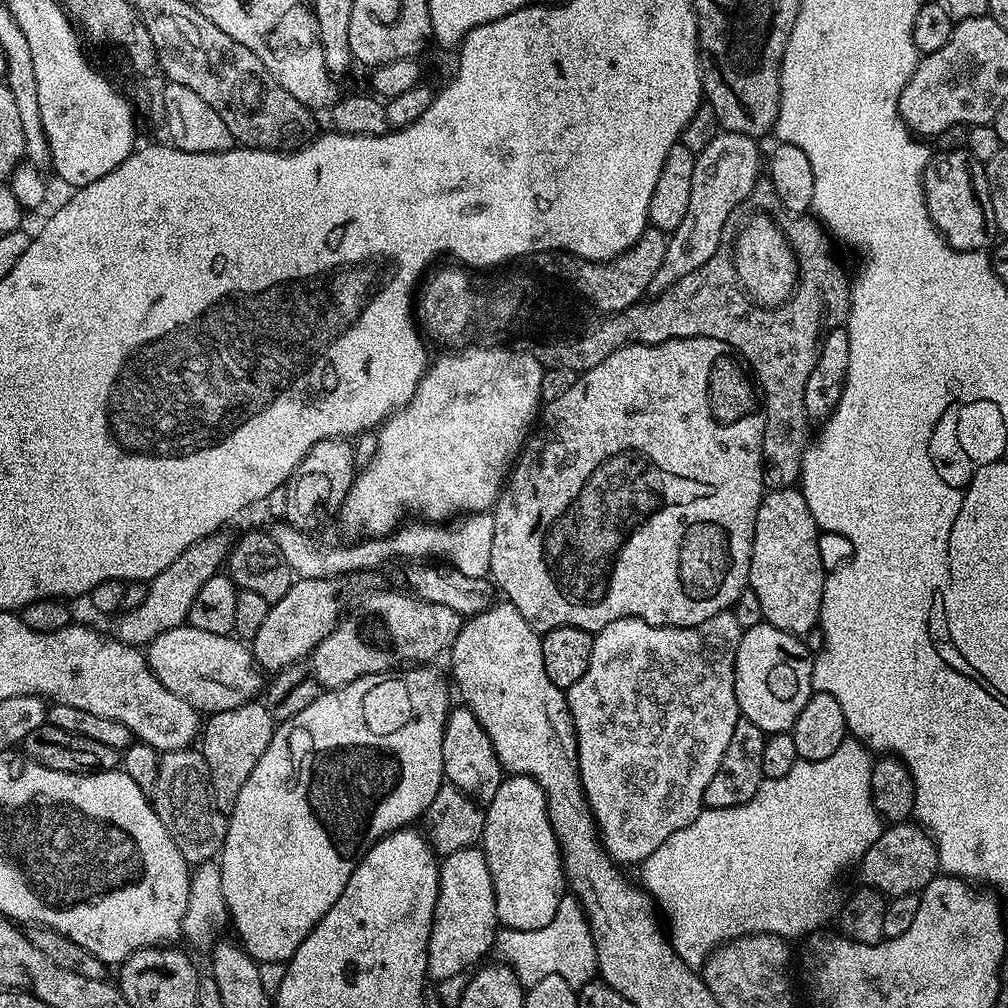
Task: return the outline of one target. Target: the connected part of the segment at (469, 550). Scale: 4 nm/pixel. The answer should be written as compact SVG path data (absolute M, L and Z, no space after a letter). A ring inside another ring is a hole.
M491 511L464 514L455 522L448 522L443 526L436 522L420 522L415 528L414 525L405 523L395 534L364 538L361 539L362 542L356 544L334 546L313 545L303 529L298 529L285 520L276 520L271 524L268 533L281 551L282 558L290 566L293 575L304 580L336 580L339 575L370 570L398 556L405 556L405 561L408 562L416 562L421 558L428 562L443 562L445 565L460 568L462 574L487 577L490 566L490 542L494 542ZM456 522L457 524L452 524Z

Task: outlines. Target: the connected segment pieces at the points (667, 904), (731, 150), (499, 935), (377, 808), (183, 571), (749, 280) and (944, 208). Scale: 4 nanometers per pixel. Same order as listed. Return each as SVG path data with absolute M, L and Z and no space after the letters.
M846 738L830 758L800 760L790 774L765 780L758 786L758 794L742 806L701 808L690 826L674 830L644 860L639 869L642 887L658 902L672 948L686 966L703 969L704 961L720 945L739 936L769 932L785 938L807 938L819 933L820 927L837 915L838 900L836 904L832 887L851 864L859 865L882 831L882 818L876 813L870 786L873 759L873 753L859 740Z
M720 130L710 144L696 154L694 179L690 182L690 206L686 206L686 218L682 218L682 222L678 222L678 226L668 236L666 258L662 258L662 266L658 266L658 274L650 282L649 293L665 292L674 282L678 282L678 278L684 278L686 274L698 270L698 266L710 262L710 258L721 251L720 239L724 236L724 227L727 226L732 211L751 194L756 179L759 176L761 179L762 176L762 156L760 160L760 148L756 144L759 143L746 134Z
M566 894L558 902L558 914L538 930L514 930L501 927L496 933L495 951L501 952L503 959L516 972L520 983L530 986L546 974L558 974L570 982L574 989L581 989L597 975L596 947L592 937L592 927L588 925L588 916L584 913L579 900Z
M412 666L401 672L393 670L390 672L379 672L378 674L366 674L362 678L358 678L354 682L350 682L341 688L330 688L321 691L320 696L314 698L314 702L310 702L310 706L306 706L306 710L294 714L294 718L281 720L275 725L272 737L270 738L270 746L266 746L266 754L262 754L262 758L258 758L258 766L254 766L254 770L250 770L250 778L246 778L246 786L242 786L242 790L238 793L238 802L234 802L231 813L228 816L228 833L224 839L224 850L218 857L220 877L222 878L222 894L224 895L226 906L228 907L231 927L233 929L236 927L235 939L244 951L261 965L266 966L266 964L280 963L280 965L283 965L285 962L291 960L294 953L298 950L298 946L302 946L302 942L312 933L312 929L315 928L317 922L328 913L330 906L334 906L334 902L338 902L342 890L346 890L346 882L350 882L350 874L354 874L354 870L359 866L360 859L364 857L383 836L389 836L392 832L399 832L407 829L409 825L411 825L408 824L411 820L419 821L421 817L423 817L426 809L430 806L430 802L434 802L434 794L438 794L440 785L445 783L444 767L442 766L442 734L444 733L444 727L448 721L448 713L453 707L454 701L448 697L448 688L450 692L450 684L446 676L446 681L444 681L443 674L440 673L438 669L432 667L436 666Z
M221 530L209 534L205 540L199 540L191 548L185 548L184 553L169 568L159 572L148 584L142 606L129 608L119 617L121 620L116 624L115 639L121 640L123 644L147 646L151 640L158 638L158 634L181 628L188 619L190 606L194 606L194 598L198 598L198 590L202 590L202 586L210 578L218 575L228 559L230 536L228 540L226 533L227 531Z
M758 214L743 226L732 249L732 257L737 281L757 305L780 307L794 293L799 280L796 255L783 229L779 229L770 217Z
M967 150L937 151L929 159L924 171L924 197L934 226L951 248L963 252L982 252L997 243L998 229L994 202L988 189L988 174L985 165L975 160Z

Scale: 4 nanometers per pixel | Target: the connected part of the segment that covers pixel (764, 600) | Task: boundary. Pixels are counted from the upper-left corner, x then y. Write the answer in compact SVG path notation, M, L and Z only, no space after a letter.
M799 487L774 488L765 491L762 502L758 506L748 575L748 587L754 590L754 594L758 594L758 603L762 606L765 624L774 626L778 630L786 630L801 638L807 637L808 633L819 625L826 575L824 560L820 557L820 539L822 539L821 533Z

